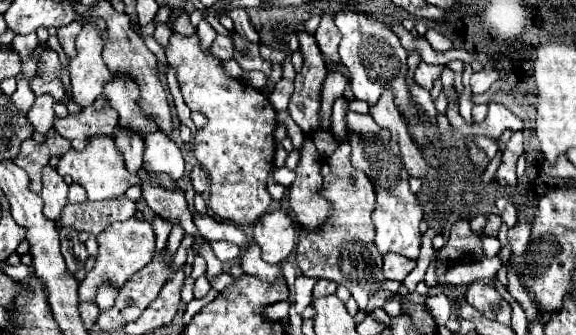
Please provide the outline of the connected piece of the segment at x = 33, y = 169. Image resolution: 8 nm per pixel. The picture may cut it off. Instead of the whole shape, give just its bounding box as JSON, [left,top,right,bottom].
[16,131,56,193]

